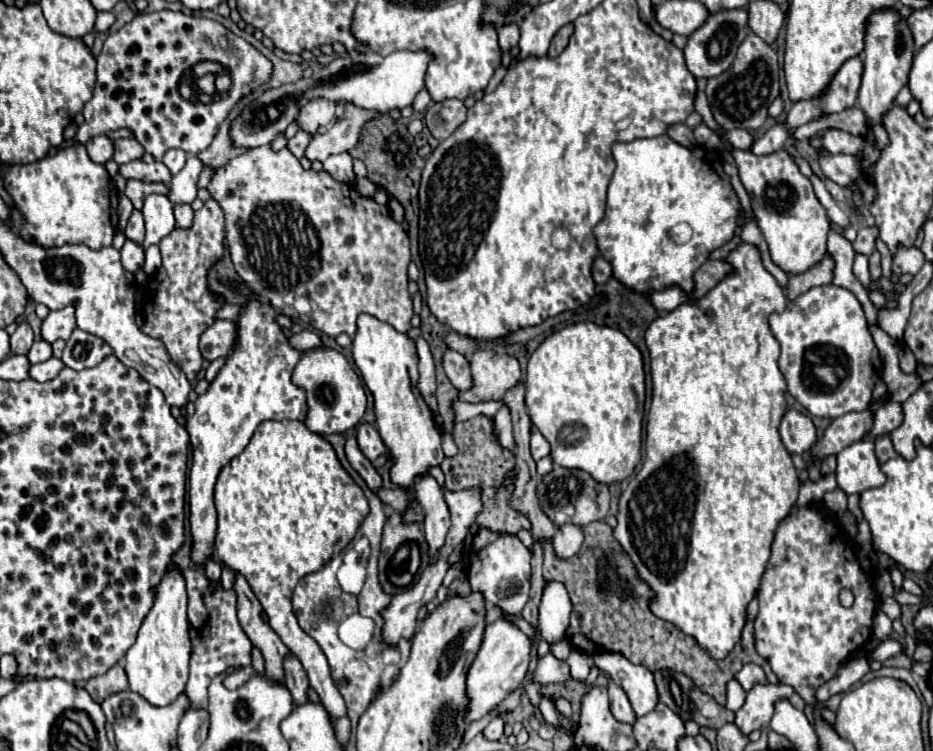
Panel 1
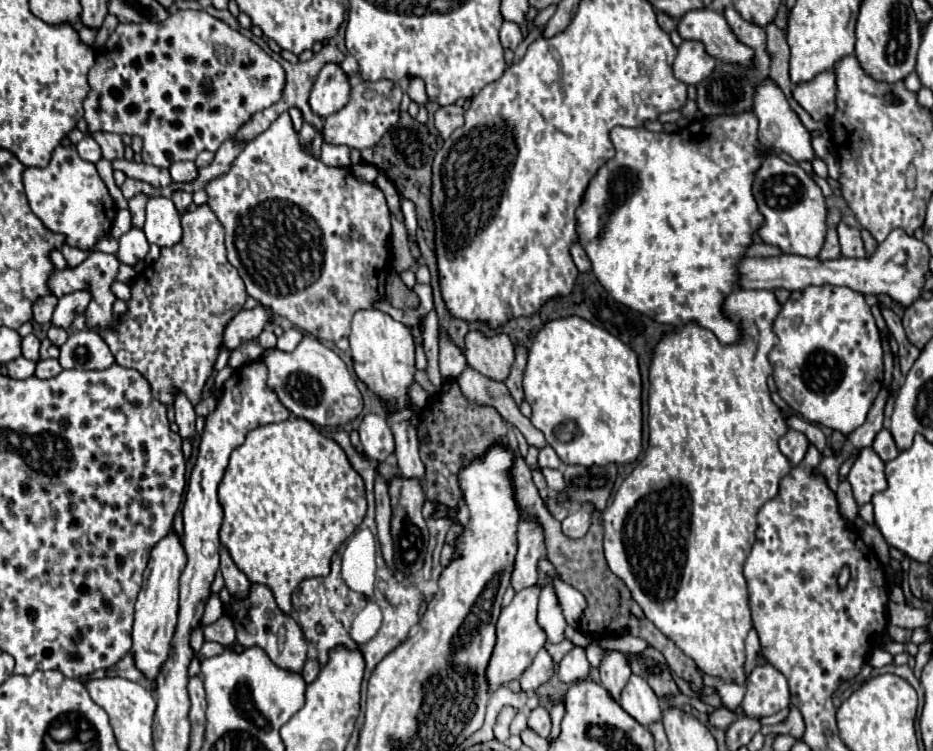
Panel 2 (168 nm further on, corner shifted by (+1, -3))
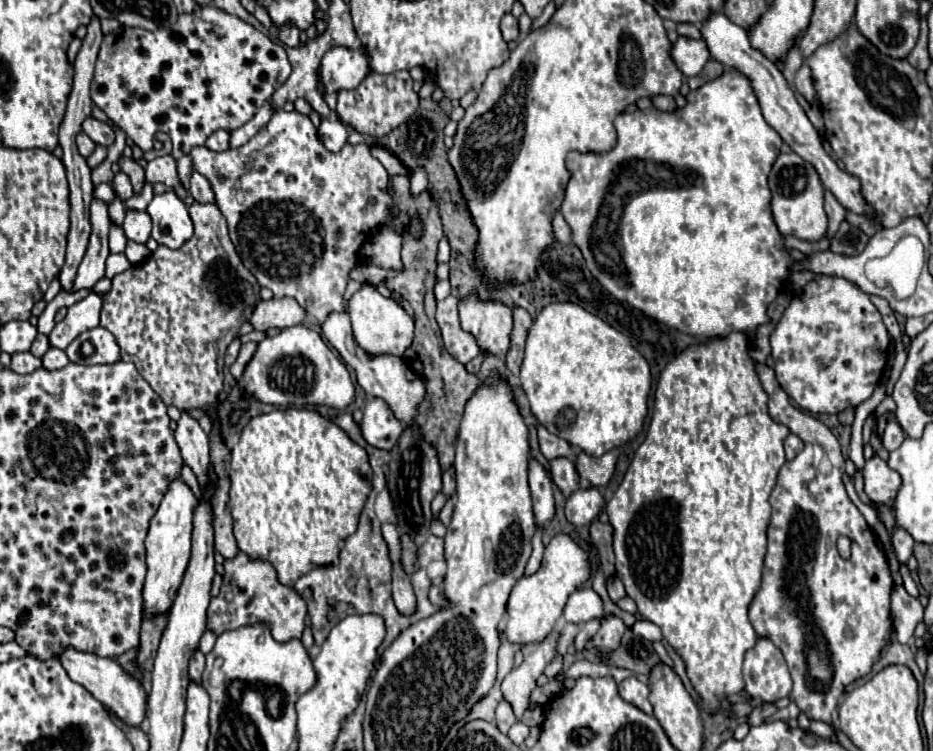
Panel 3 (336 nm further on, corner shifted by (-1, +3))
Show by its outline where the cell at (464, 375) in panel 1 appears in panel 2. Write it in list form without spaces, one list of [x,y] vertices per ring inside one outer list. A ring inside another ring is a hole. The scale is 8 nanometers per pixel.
[[[466,367],[462,371],[462,375],[456,377],[460,391],[464,393],[464,397],[472,403],[478,405],[490,405],[494,407],[506,421],[510,421],[514,427],[520,429],[520,433],[526,437],[526,441],[530,445],[536,447],[544,447],[544,435],[530,423],[530,419],[526,419],[520,409],[514,405],[508,389],[504,383],[500,381],[492,381],[484,375],[480,375],[478,371],[474,371],[472,367]]]

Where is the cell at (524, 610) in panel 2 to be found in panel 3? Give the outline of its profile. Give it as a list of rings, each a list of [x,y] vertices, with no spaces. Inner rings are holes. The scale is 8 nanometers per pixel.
[[[558,533],[552,537],[552,541],[546,545],[544,559],[540,569],[534,575],[524,575],[512,589],[508,599],[508,625],[506,625],[506,637],[510,643],[528,645],[534,641],[544,641],[558,617],[564,611],[564,605],[568,597],[590,579],[590,559],[588,551],[576,543],[576,539],[568,533]]]

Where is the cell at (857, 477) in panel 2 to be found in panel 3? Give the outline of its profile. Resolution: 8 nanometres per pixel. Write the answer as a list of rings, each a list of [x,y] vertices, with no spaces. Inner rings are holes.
[[[872,457],[866,461],[864,491],[872,501],[882,503],[890,511],[894,511],[892,505],[896,501],[898,489],[900,489],[900,475],[894,469],[890,469],[886,461],[882,461],[880,457]]]

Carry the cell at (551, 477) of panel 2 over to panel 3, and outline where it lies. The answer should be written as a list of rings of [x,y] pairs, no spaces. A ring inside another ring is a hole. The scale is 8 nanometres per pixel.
[[[730,333],[726,339],[712,339],[704,345],[692,345],[684,353],[680,353],[660,375],[656,389],[654,415],[646,433],[646,439],[636,449],[634,459],[626,471],[626,477],[614,497],[608,501],[606,511],[610,515],[610,523],[614,527],[614,553],[616,553],[616,577],[624,583],[626,595],[632,597],[638,605],[638,613],[660,627],[668,645],[682,657],[686,665],[688,679],[702,699],[702,705],[708,713],[716,713],[720,709],[720,701],[730,693],[738,693],[744,689],[742,677],[742,659],[744,653],[756,643],[758,635],[748,621],[748,607],[760,589],[762,581],[762,563],[766,555],[766,529],[770,521],[770,503],[768,497],[776,485],[778,469],[784,465],[784,439],[788,437],[788,427],[772,421],[768,415],[768,395],[760,385],[760,379],[754,369],[754,361],[748,355],[748,343],[742,341],[742,333]]]

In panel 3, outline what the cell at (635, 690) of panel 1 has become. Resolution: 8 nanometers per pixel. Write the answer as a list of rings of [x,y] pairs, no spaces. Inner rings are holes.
[[[628,677],[618,685],[620,697],[632,705],[636,705],[638,709],[642,709],[644,713],[652,715],[652,705],[648,701],[648,685],[638,681],[636,677]]]

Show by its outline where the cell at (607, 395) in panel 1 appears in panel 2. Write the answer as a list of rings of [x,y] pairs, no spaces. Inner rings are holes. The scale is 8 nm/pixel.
[[[582,317],[556,319],[546,323],[534,337],[524,371],[524,393],[532,407],[532,423],[544,433],[546,443],[558,453],[564,465],[604,467],[606,463],[626,465],[642,451],[642,381],[636,353],[606,329]]]

